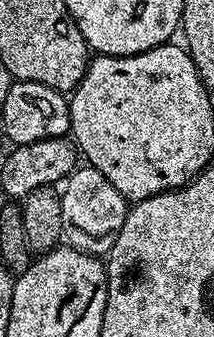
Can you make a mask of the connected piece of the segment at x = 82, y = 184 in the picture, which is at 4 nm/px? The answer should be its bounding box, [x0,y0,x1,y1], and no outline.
[61,167,129,253]

